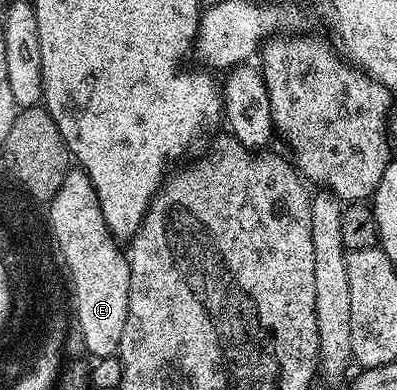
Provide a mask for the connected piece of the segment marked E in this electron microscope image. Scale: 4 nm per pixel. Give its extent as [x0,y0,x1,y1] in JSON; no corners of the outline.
[46,171,130,359]

